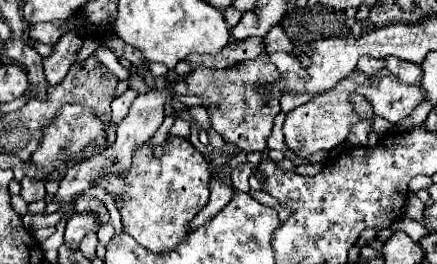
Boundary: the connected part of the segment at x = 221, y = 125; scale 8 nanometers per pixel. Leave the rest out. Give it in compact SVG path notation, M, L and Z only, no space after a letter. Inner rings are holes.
M260 53L252 61L236 63L228 69L210 69L210 67L198 67L184 79L176 83L166 83L164 89L152 89L146 95L158 95L162 97L162 105L166 105L174 95L198 95L202 97L204 107L208 109L212 129L224 137L224 141L236 143L242 151L266 151L266 139L272 131L272 121L280 113L280 101L278 99L264 99L260 91L256 91L256 83L276 83L280 77L280 71L270 63L266 53Z

